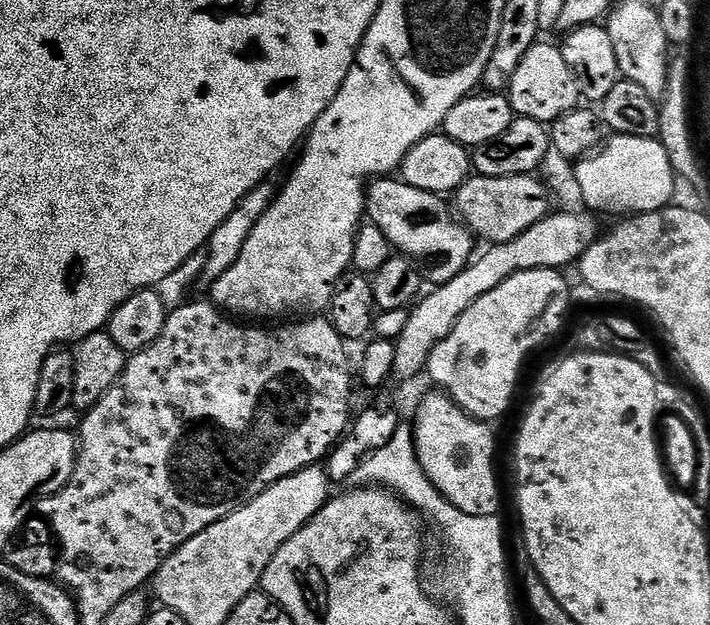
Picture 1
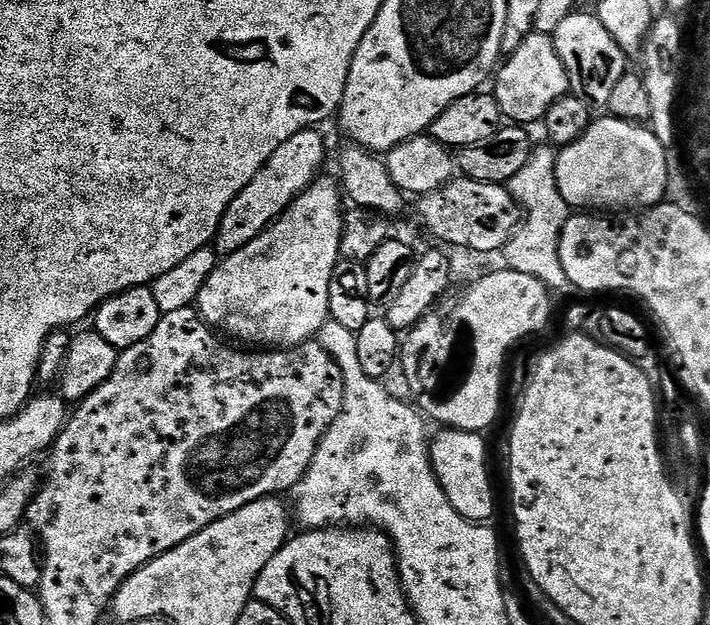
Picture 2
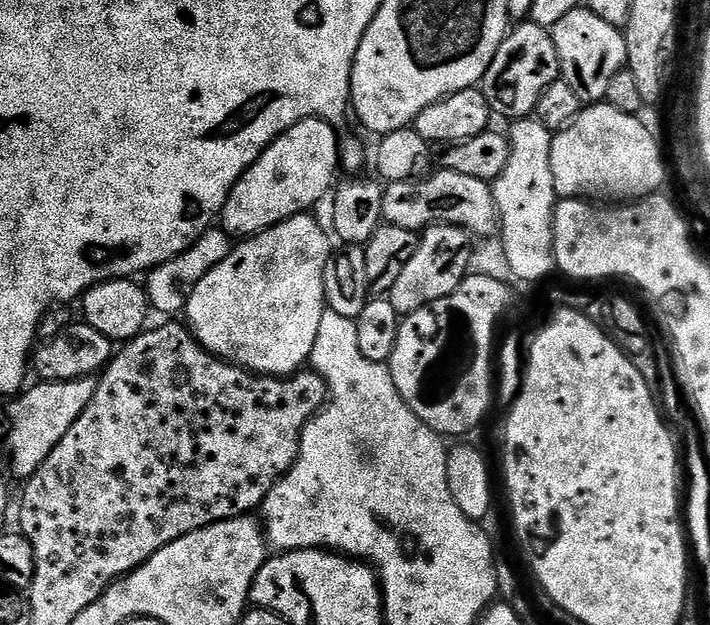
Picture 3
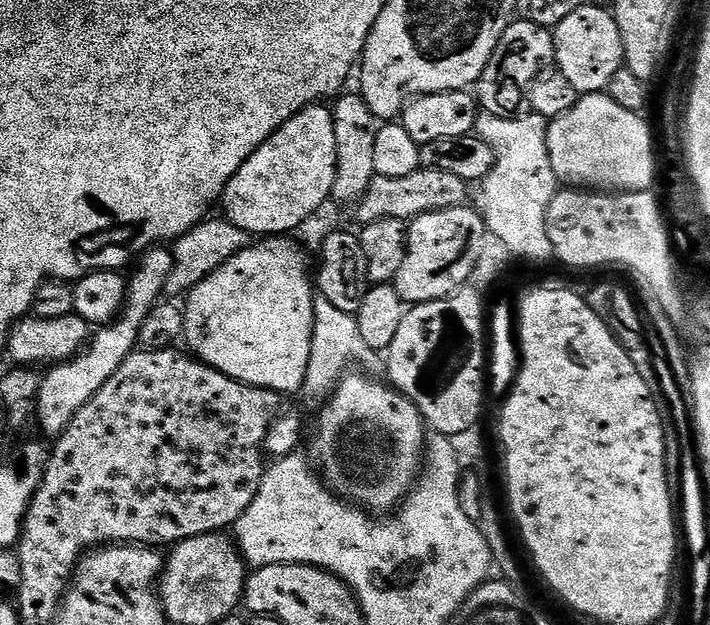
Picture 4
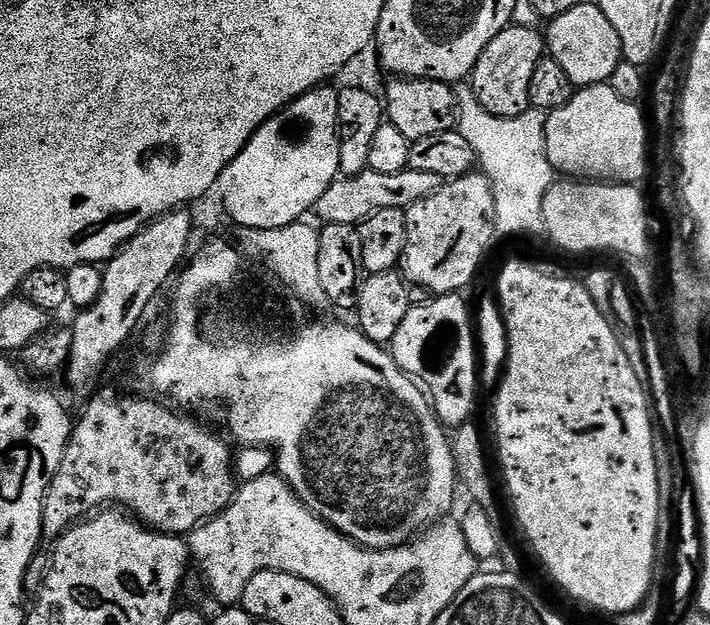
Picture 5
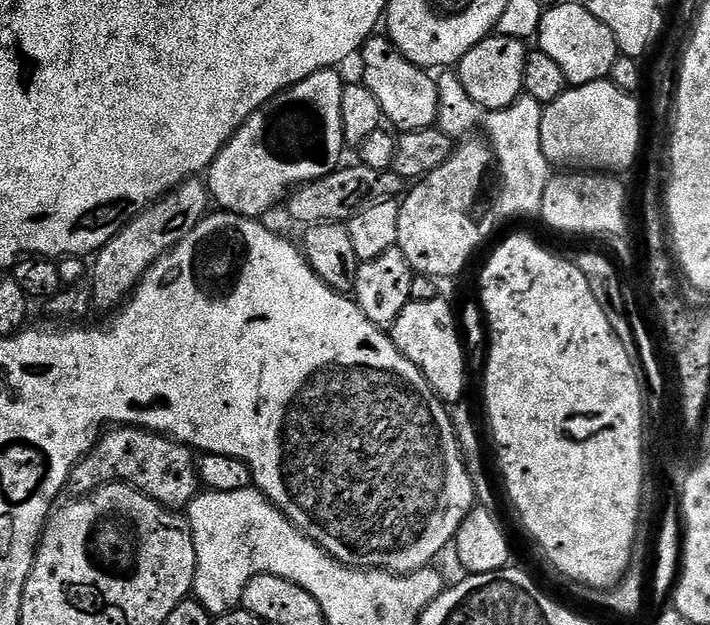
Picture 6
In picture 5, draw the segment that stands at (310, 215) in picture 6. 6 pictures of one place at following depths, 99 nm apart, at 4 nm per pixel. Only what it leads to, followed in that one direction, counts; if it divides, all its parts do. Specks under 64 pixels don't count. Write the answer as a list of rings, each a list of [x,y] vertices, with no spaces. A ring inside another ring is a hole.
[[[410,167],[403,168],[398,174],[378,174],[366,170],[357,176],[337,178],[330,186],[330,190],[326,190],[322,198],[318,198],[314,216],[317,216],[315,219],[321,225],[355,224],[359,226],[378,210],[390,210],[391,208],[406,210],[414,206],[414,202],[438,191],[441,183],[438,174],[429,174],[426,170],[414,170]]]

